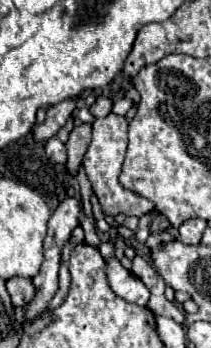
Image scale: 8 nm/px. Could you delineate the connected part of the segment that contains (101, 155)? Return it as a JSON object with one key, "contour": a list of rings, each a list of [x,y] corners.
{"contour":[[[109,113],[103,119],[95,119],[93,121],[93,141],[91,141],[91,145],[85,153],[85,159],[83,159],[92,190],[97,193],[97,197],[101,201],[103,213],[109,217],[117,217],[119,213],[123,213],[127,217],[129,215],[141,217],[145,213],[155,211],[155,205],[149,199],[133,195],[131,191],[125,191],[117,181],[117,175],[121,173],[125,149],[127,149],[127,125],[129,125],[127,119],[123,115],[115,115],[115,113]]]}

